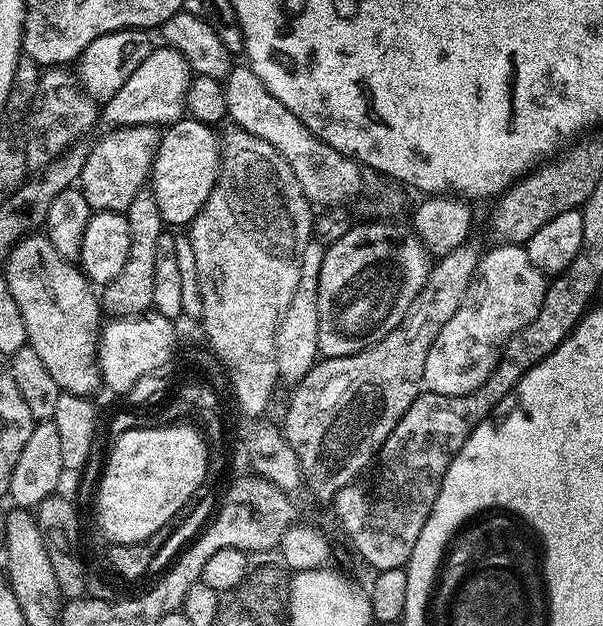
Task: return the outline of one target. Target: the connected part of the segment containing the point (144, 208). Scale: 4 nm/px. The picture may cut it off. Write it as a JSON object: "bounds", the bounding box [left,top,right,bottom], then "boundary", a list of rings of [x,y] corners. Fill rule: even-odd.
{"bounds":[102,189,166,316],"boundary":[[[145,189],[130,201],[128,210],[130,225],[130,254],[126,257],[126,265],[122,265],[118,277],[110,281],[102,291],[102,307],[113,316],[142,315],[152,307],[154,301],[154,253],[158,249],[158,237],[165,231],[166,224],[158,211],[158,201],[151,190]]]}

